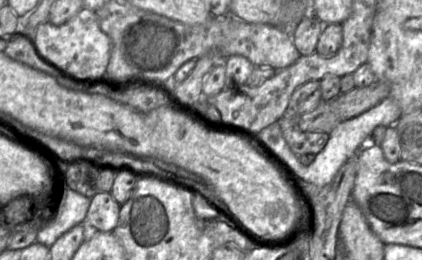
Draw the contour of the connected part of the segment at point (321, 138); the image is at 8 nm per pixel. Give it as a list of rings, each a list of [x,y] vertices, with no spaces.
[[[287,107],[282,117],[277,121],[282,135],[290,149],[297,155],[320,153],[329,140],[329,134],[320,131],[304,132],[299,128],[301,115]]]

